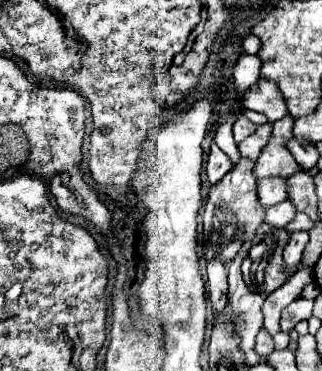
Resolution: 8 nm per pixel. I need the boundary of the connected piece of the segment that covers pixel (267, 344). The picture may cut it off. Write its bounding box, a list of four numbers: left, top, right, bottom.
[255,329,275,355]

